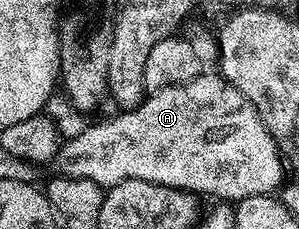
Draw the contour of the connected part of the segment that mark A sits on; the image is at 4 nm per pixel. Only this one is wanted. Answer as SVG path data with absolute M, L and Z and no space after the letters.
M202 72L197 77L189 82L184 82L178 86L171 88L163 88L159 92L149 94L141 103L133 110L121 110L117 112L114 118L109 118L106 122L97 122L94 126L86 125L80 133L73 137L68 137L62 141L57 147L57 157L55 159L56 173L62 178L82 178L83 180L91 180L95 184L99 184L102 188L108 188L119 184L123 180L147 180L154 182L160 186L170 186L173 190L182 192L190 192L194 190L197 194L210 194L213 200L224 200L230 204L236 204L242 198L250 198L256 194L268 194L276 191L282 185L281 166L283 170L283 155L277 146L273 143L273 138L270 137L264 125L257 117L257 113L249 105L244 97L229 85L225 80L219 77L216 73L208 74Z

